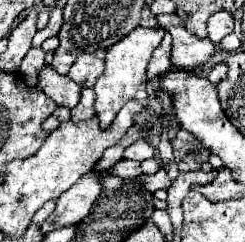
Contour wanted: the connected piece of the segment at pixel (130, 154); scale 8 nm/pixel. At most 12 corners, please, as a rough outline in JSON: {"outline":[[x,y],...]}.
{"outline":[[136,140],[124,150],[128,160],[146,160],[154,148],[146,140]]}

